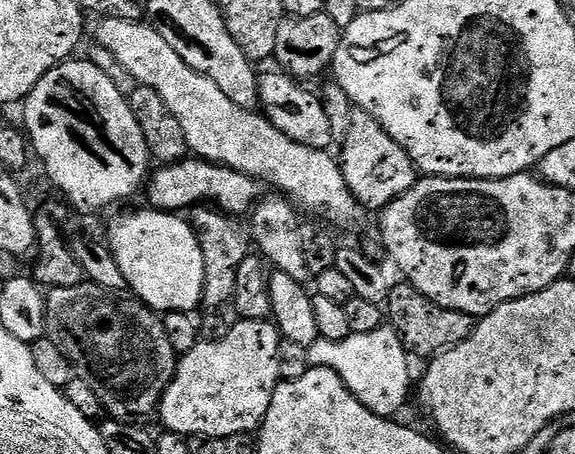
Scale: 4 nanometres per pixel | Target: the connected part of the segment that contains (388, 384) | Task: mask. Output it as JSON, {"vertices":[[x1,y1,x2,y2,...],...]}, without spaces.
{"vertices":[[385,325,374,329,374,333,358,333,346,337,346,341,318,341,308,348,308,356,314,367,329,367,334,369,348,389,356,397,358,401,362,401,362,405,366,405,366,409,370,409,375,415,385,417,396,417,400,410,404,407,404,402,408,399,408,390,413,390,414,379,412,383,412,371,408,368,410,356,404,350,402,341,398,337,398,333,390,325]]}

